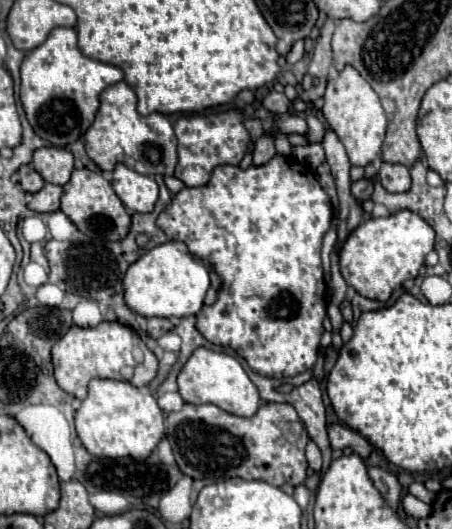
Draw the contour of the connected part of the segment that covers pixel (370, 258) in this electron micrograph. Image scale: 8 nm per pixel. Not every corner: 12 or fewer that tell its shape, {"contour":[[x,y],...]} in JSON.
{"contour":[[410,211],[370,217],[340,249],[362,297],[416,279],[436,234]]}

